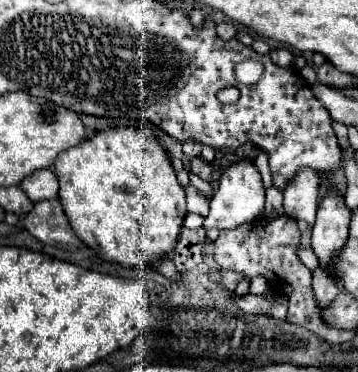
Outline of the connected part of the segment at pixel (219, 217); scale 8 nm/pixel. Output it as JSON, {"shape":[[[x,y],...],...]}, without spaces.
{"shape":[[[245,160],[239,162],[231,168],[227,168],[221,178],[219,178],[219,190],[215,192],[213,200],[211,200],[211,210],[209,216],[203,222],[203,228],[237,228],[239,224],[249,224],[255,222],[259,218],[263,218],[263,208],[265,208],[265,188],[261,182],[261,176],[255,168],[253,162]]]}

